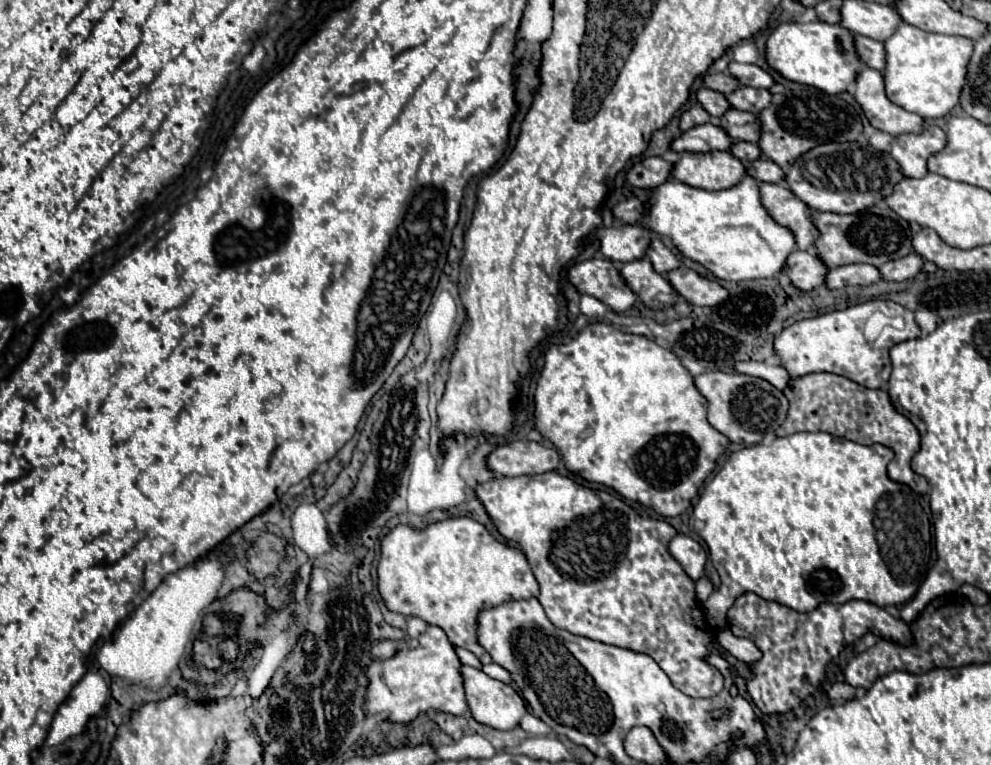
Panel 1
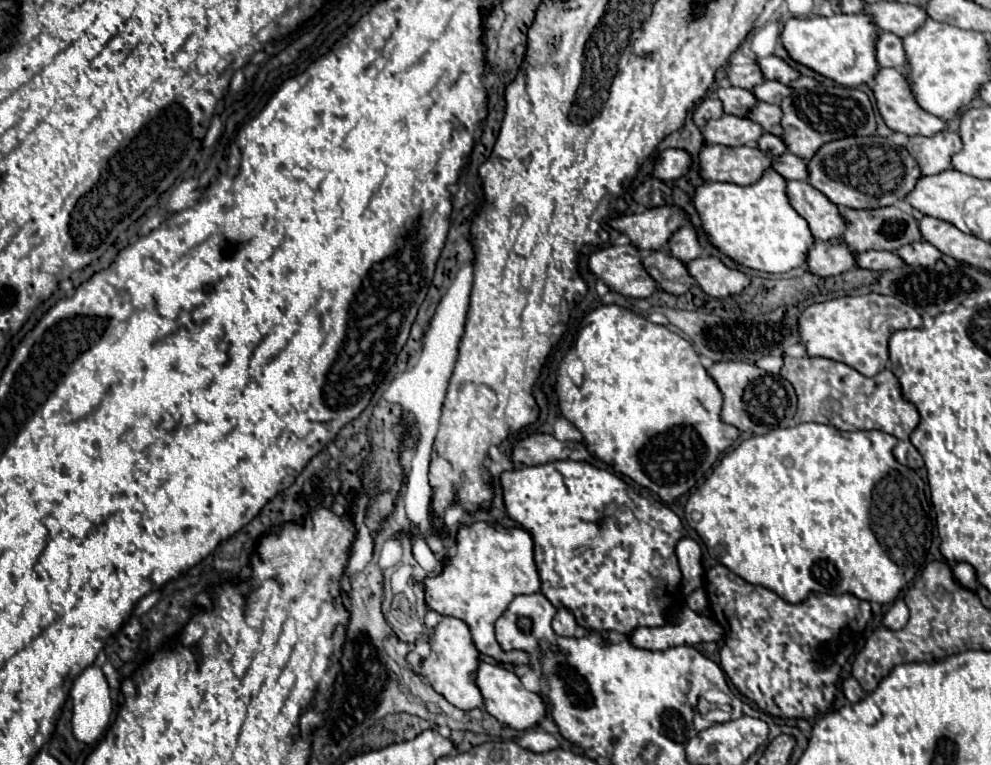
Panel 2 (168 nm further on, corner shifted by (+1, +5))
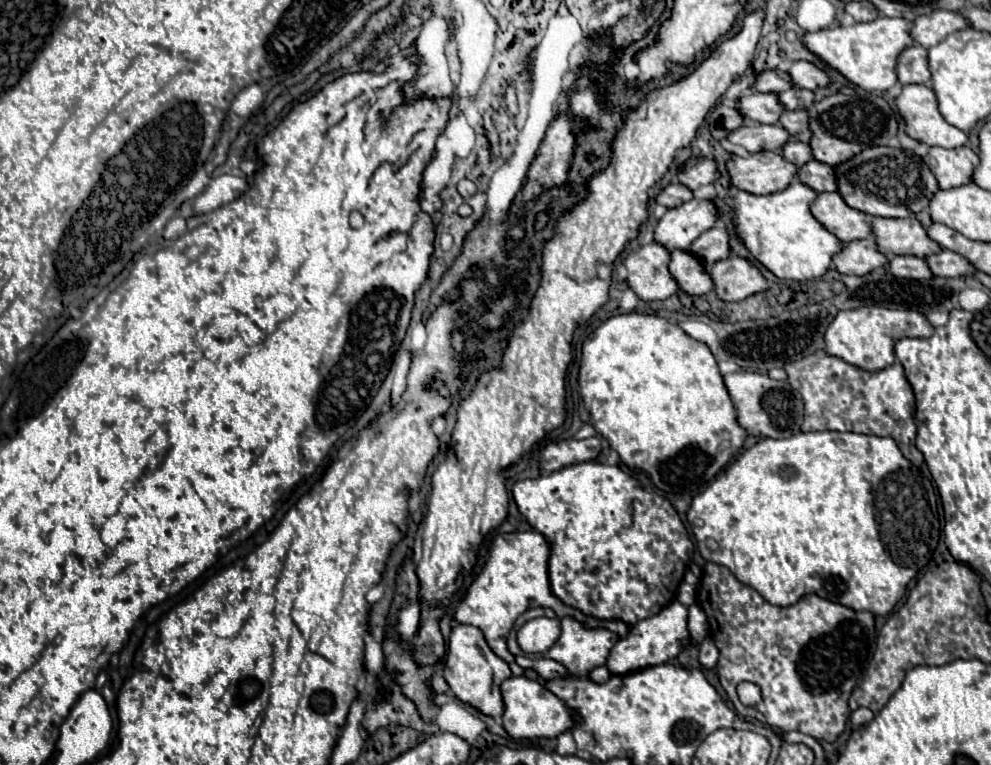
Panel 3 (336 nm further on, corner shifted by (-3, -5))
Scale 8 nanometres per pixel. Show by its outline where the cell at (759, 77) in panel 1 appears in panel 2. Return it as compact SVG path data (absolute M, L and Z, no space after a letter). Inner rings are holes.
M778 56L760 58L758 64L760 64L766 80L778 80L782 84L790 84L790 82L794 82L794 80L798 80L802 76L796 68L792 68L786 60L782 60Z

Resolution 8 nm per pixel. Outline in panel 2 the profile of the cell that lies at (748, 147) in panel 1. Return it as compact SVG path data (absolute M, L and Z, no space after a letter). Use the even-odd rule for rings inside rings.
M764 132L762 138L758 140L758 148L760 148L764 154L770 154L770 156L776 160L776 158L780 158L780 156L786 152L786 142L784 142L780 136L774 136L774 134Z

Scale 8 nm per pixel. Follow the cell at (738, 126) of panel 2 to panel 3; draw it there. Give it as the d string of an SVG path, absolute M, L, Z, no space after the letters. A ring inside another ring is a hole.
M742 124L742 128L736 128L730 132L728 140L732 144L744 146L748 152L762 152L762 150L780 150L788 140L790 134L780 126L768 126L768 124Z

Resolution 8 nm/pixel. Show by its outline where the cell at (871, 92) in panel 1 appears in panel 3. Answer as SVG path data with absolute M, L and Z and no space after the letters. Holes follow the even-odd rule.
M924 84L904 86L900 96L896 98L896 106L898 106L898 112L904 120L904 130L910 138L924 142L928 146L940 146L940 148L958 148L968 142L968 136L962 130L944 122L944 118L938 112L938 102L936 102L936 96L930 86L924 86Z

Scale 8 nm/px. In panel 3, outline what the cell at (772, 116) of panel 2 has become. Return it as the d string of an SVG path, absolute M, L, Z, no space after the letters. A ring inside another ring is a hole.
M786 110L786 112L782 112L780 126L792 136L792 140L798 140L798 142L808 142L810 140L808 112L806 110L796 110L796 112Z

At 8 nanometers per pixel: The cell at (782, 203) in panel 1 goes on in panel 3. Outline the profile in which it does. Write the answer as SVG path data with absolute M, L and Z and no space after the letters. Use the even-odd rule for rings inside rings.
M838 192L818 194L816 200L810 204L810 212L842 244L856 240L856 238L870 236L868 216L860 210L846 206L846 202L842 200L842 196Z

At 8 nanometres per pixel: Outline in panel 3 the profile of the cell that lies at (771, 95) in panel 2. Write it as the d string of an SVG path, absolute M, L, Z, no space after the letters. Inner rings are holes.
M790 88L786 92L780 92L778 100L786 110L806 110L814 102L814 92Z

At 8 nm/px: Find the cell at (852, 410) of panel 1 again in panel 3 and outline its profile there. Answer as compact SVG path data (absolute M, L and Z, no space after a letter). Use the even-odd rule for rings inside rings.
M822 354L808 356L798 362L790 362L786 368L788 382L798 384L798 392L804 400L804 424L802 430L836 430L858 432L894 438L900 452L914 464L922 466L924 458L914 446L916 438L916 406L914 392L904 376L900 362L884 368L882 372L866 372L848 362Z

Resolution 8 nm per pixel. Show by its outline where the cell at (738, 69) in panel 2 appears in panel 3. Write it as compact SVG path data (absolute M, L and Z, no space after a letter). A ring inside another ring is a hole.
M764 70L754 80L752 88L756 92L764 92L764 94L768 94L768 92L780 94L780 92L792 88L792 84L790 84L790 76L786 72L780 72L780 70L778 72L776 70Z

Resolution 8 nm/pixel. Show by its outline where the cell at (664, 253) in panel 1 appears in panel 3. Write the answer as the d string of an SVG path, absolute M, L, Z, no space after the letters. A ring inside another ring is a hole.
M710 228L702 236L698 236L688 252L694 252L698 260L712 264L718 260L724 260L730 256L730 246L728 246L728 234L724 228Z

